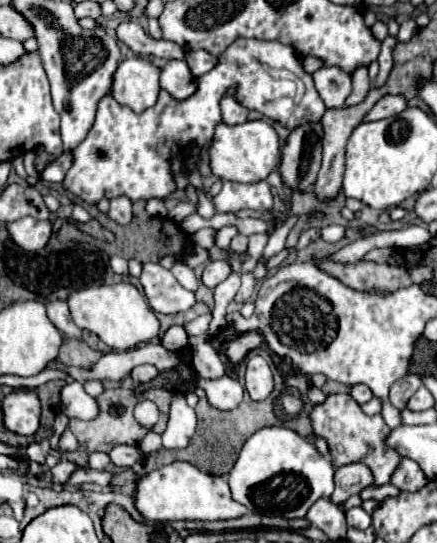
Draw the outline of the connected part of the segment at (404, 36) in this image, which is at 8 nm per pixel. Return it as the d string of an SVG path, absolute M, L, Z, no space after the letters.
M407 18L407 20L405 20L405 22L401 22L401 26L399 26L397 40L399 40L399 42L407 42L407 40L415 34L415 30L417 30L415 20L413 20L413 18Z

